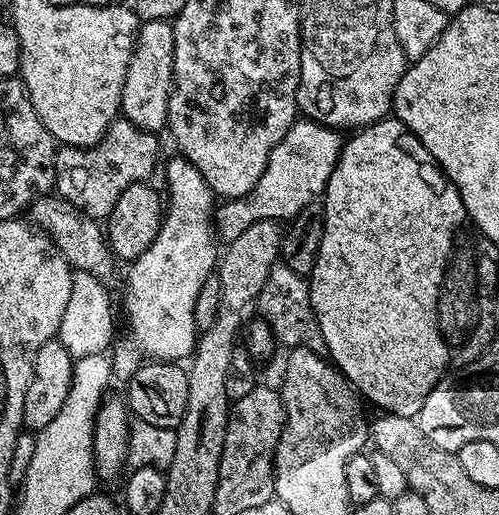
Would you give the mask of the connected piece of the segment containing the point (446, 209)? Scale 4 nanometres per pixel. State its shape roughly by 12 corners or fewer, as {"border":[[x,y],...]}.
{"border":[[389,115],[343,142],[312,309],[415,418],[445,376],[460,192]]}

